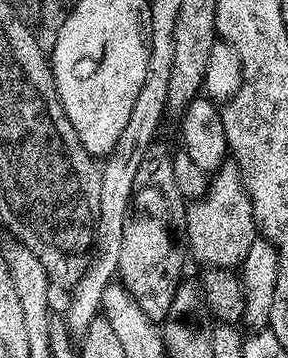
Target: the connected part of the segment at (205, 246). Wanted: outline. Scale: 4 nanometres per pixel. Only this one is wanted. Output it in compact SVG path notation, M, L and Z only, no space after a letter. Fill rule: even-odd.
M228 160L210 175L207 190L202 198L196 198L188 205L185 242L189 254L207 268L230 270L242 267L249 248L253 248L257 237L255 213L251 198L239 175L239 167Z

